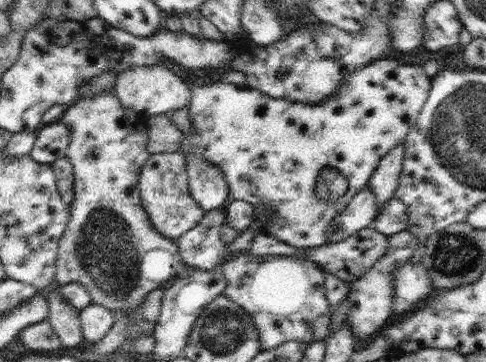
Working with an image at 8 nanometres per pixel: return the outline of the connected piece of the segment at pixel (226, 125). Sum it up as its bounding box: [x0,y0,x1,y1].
[180,58,431,248]

